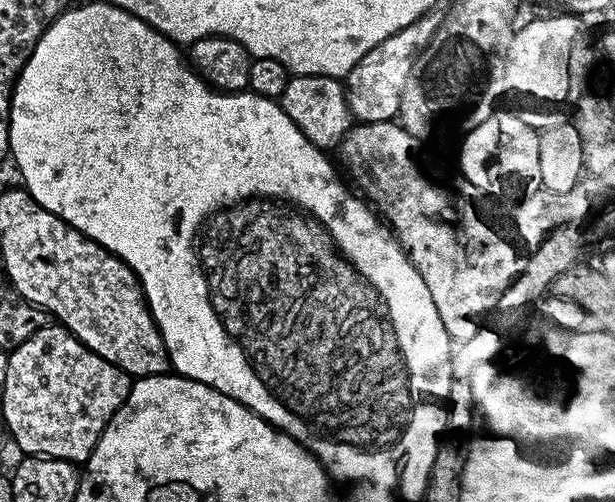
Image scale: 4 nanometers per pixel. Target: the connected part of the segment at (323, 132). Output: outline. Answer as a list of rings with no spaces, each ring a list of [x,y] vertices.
[[[321,75],[292,76],[287,82],[285,91],[277,98],[279,106],[301,127],[305,139],[324,151],[338,150],[351,130],[353,118],[347,102],[347,90],[344,82],[338,77],[322,77]]]

